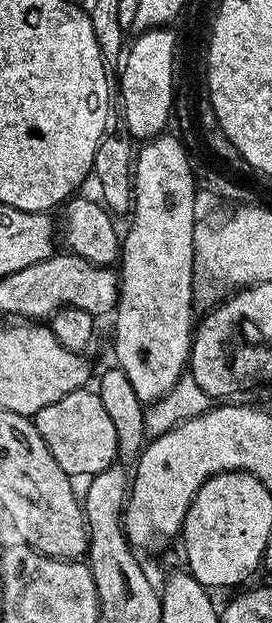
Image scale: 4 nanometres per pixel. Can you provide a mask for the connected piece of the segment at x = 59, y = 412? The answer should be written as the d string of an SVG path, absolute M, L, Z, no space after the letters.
M79 388L63 396L63 400L47 404L47 408L32 415L32 419L37 425L39 436L43 436L51 456L55 456L59 463L59 468L63 468L63 472L71 476L92 476L103 472L109 465L118 461L114 422L107 416L99 394L92 389L89 391L89 388Z

